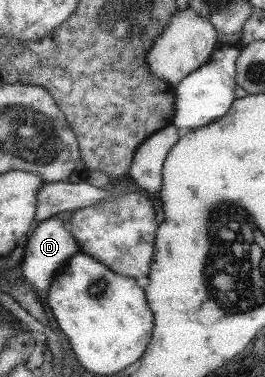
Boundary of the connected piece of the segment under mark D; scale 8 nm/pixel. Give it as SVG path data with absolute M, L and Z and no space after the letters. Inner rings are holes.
M45 219L32 226L25 245L24 255L18 265L18 269L24 279L46 297L47 289L51 285L52 278L59 273L59 269L67 265L71 257L78 252L74 243L74 237L70 237L68 231L64 231L62 223L58 219Z

